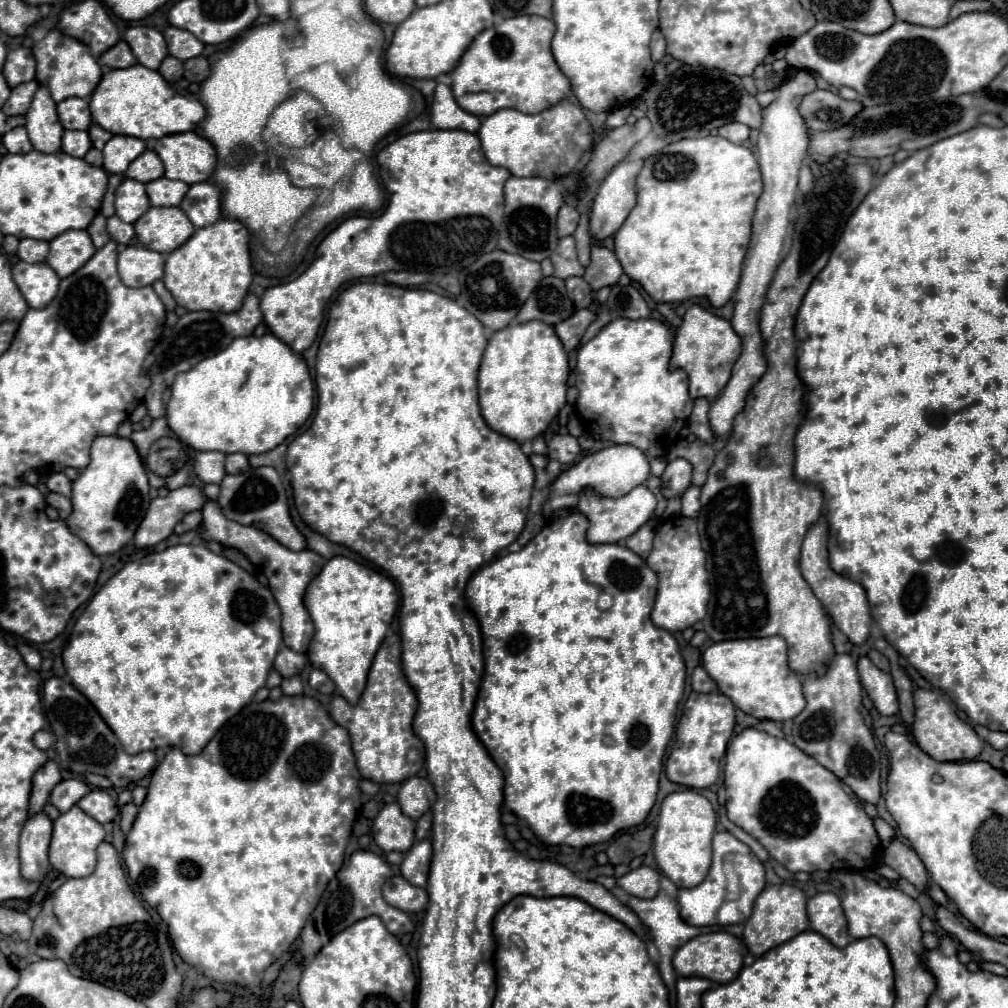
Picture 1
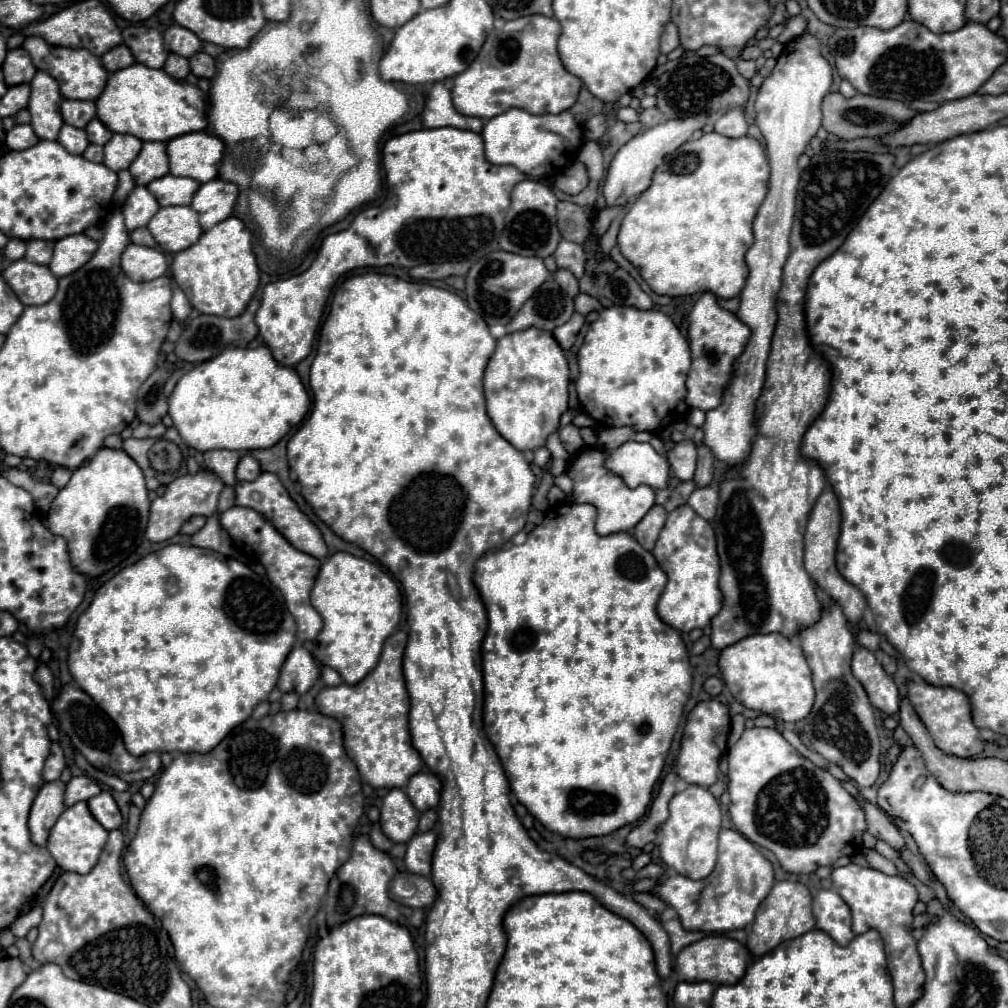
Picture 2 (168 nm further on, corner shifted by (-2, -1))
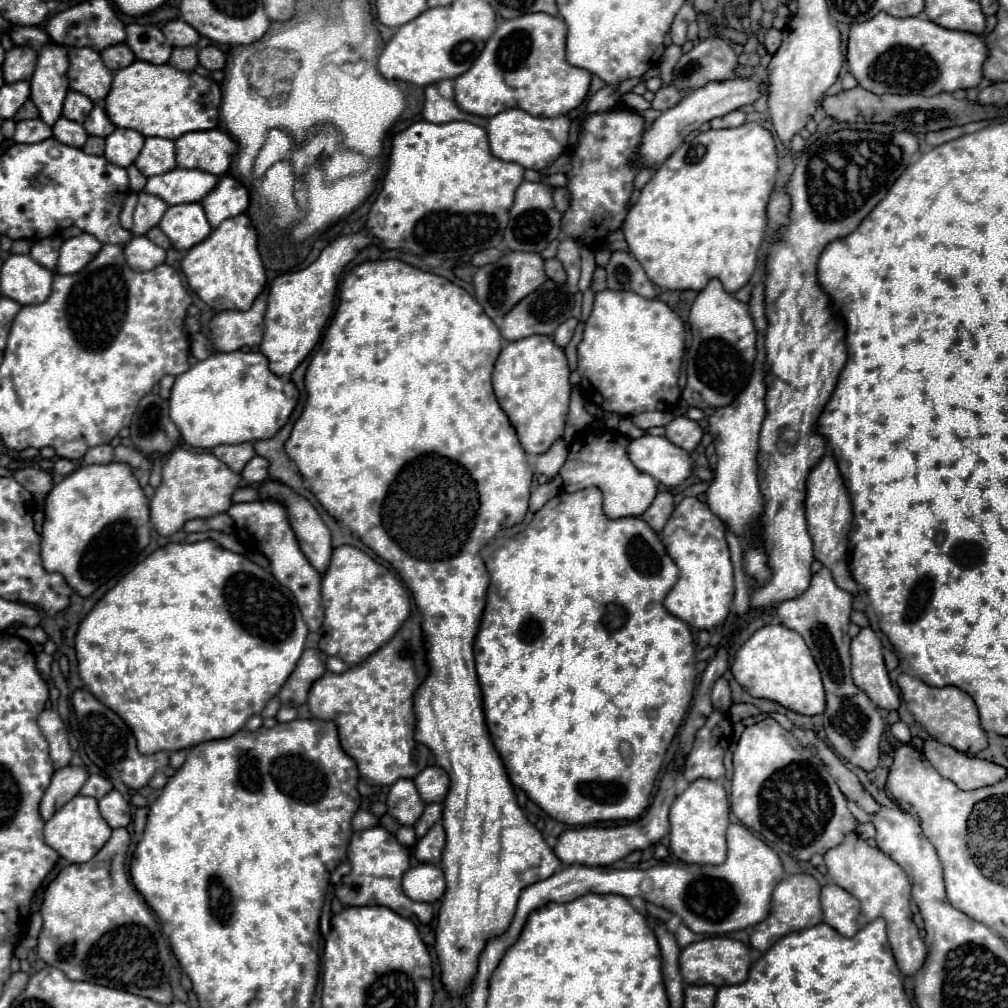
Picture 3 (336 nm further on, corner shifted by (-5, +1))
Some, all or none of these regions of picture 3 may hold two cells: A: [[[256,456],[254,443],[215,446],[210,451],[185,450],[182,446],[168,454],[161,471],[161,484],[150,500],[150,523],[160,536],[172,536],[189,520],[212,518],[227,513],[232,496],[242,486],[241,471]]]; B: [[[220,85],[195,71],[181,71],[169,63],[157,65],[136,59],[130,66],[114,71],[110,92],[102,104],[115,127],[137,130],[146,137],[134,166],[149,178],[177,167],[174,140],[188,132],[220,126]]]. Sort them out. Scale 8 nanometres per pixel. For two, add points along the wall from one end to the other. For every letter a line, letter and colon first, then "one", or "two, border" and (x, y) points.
A: two, border (209, 451), (225, 462), (240, 473)
B: two, border (146, 137), (154, 135), (166, 137), (173, 141)

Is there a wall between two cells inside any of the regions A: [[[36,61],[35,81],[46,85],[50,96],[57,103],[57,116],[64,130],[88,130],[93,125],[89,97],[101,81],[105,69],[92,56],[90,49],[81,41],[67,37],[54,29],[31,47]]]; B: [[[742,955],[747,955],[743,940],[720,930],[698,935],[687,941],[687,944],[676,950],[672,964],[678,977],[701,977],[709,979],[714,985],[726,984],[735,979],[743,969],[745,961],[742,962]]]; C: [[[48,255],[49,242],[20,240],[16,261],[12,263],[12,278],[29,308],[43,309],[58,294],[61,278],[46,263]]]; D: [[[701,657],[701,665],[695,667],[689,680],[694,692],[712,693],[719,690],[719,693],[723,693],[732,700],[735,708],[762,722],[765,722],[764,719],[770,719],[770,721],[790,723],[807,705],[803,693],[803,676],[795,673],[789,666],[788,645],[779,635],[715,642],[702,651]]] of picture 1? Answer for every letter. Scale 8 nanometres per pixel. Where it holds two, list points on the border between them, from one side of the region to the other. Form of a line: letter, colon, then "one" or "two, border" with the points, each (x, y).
A: two, border (87, 100), (79, 96), (69, 96), (57, 103)
B: one
C: two, border (16, 259), (27, 262), (45, 262)
D: two, border (700, 665), (705, 668), (709, 677), (716, 684), (717, 689)

